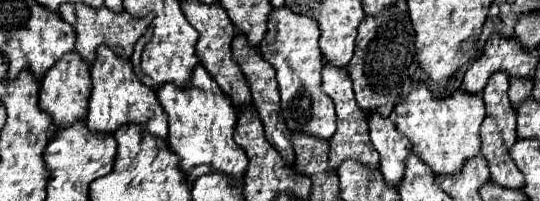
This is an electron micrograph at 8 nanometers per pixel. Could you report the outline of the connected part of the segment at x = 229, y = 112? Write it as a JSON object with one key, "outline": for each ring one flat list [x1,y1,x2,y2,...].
{"outline":[[203,65,195,67,191,83,185,89,161,85,157,89,157,97,169,115,169,145,183,159,181,169,189,183,193,183,203,173,215,171,223,171,233,179,243,177,243,169,247,169,249,161,243,149,233,141,237,111,231,105,231,99,219,91,219,85,215,85,215,79,211,79]]}

